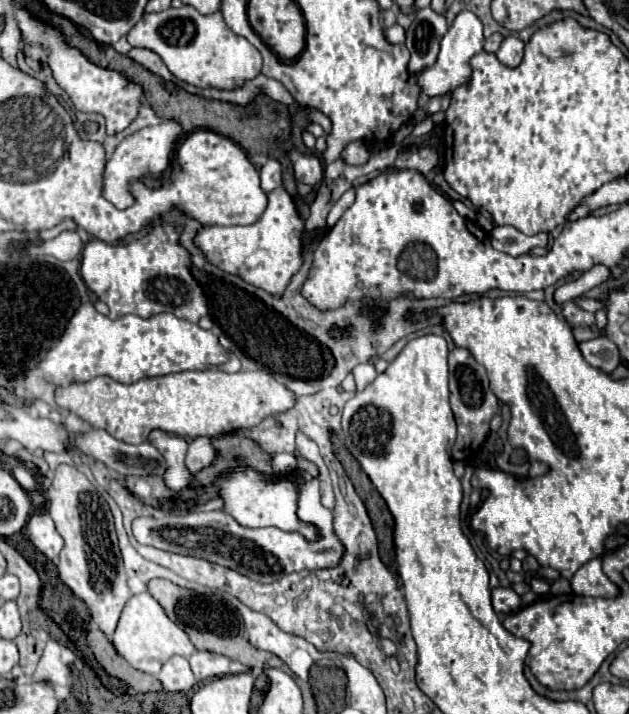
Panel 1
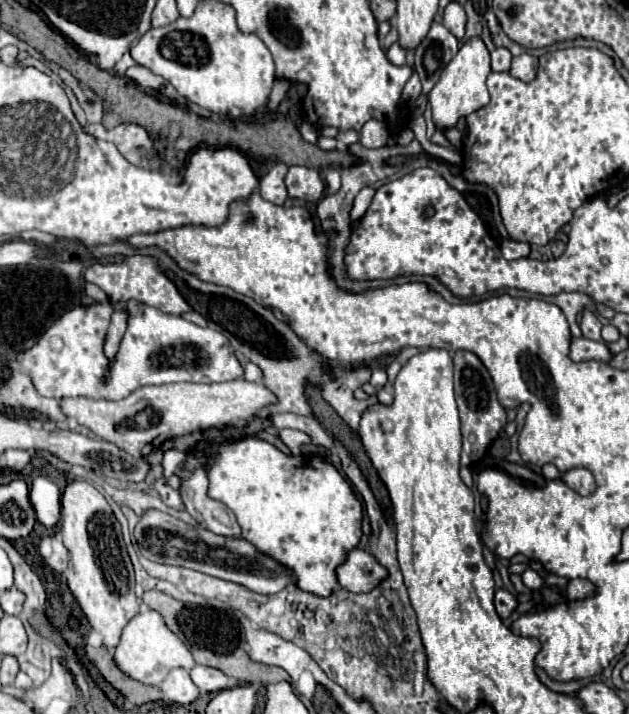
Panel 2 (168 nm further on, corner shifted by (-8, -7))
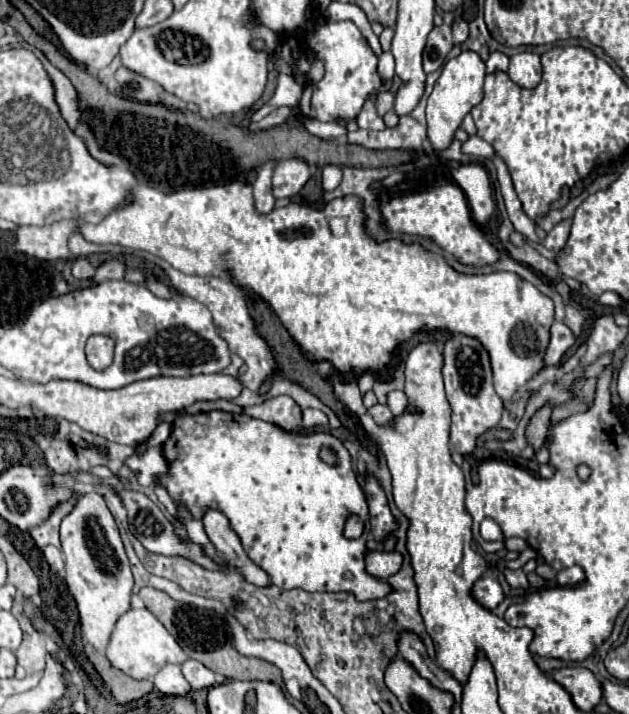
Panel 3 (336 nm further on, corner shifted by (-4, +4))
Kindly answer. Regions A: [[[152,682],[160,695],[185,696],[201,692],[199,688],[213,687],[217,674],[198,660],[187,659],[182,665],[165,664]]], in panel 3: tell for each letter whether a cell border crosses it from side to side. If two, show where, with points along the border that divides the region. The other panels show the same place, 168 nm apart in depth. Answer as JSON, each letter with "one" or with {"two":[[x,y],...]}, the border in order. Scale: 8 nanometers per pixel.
{"A":{"two":[[180,665],[182,675],[193,692]]}}

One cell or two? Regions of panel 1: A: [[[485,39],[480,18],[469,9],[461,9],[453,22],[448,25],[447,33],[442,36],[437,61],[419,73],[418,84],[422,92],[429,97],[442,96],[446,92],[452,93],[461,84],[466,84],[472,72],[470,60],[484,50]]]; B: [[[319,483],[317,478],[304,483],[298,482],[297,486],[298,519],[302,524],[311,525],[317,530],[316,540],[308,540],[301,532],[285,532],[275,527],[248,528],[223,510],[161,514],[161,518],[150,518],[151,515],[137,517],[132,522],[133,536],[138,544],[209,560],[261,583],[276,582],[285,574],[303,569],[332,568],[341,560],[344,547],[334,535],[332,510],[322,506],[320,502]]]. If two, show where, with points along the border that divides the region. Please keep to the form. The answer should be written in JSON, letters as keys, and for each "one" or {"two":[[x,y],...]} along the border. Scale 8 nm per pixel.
{"A":"one","B":"one"}

